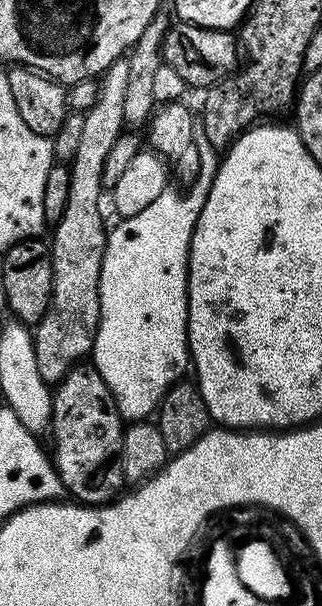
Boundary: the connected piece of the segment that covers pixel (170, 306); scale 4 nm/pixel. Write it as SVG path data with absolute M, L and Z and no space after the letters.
M195 132L194 144L186 150L184 164L186 170L183 171L182 177L186 182L183 185L175 187L167 187L159 197L149 206L144 207L144 211L140 211L140 215L132 215L131 217L123 217L117 223L118 226L111 228L106 235L106 250L104 251L104 259L100 267L100 319L98 320L98 330L94 333L94 348L92 350L92 364L97 369L99 375L104 379L104 383L108 383L108 387L112 391L112 395L116 399L116 407L121 411L123 418L127 422L133 423L149 418L151 414L157 410L162 404L162 396L177 385L182 373L191 364L190 360L190 344L188 343L188 335L186 334L186 324L188 323L188 303L190 297L186 293L186 283L190 280L190 240L194 234L196 227L196 219L200 219L200 211L204 211L204 199L208 199L208 191L214 185L214 176L218 170L219 154L212 147L212 143L208 143L208 139L201 133Z

